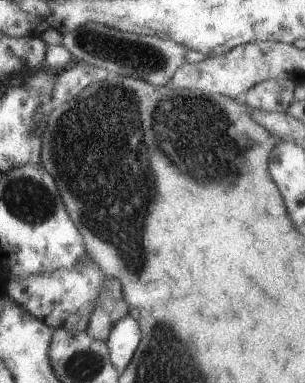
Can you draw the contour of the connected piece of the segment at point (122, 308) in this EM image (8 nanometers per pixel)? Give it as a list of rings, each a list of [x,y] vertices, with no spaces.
[[[106,276],[99,294],[95,296],[86,332],[91,338],[106,342],[113,326],[128,315],[130,310],[123,299],[121,282],[113,276]]]

